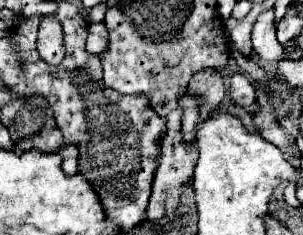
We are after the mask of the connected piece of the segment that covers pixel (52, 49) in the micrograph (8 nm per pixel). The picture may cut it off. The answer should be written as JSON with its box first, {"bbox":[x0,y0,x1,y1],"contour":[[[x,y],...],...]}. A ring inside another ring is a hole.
{"bbox":[37,16,63,64],"contour":[[[43,16],[41,20],[37,50],[49,64],[59,64],[63,58],[63,30],[53,16]]]}

